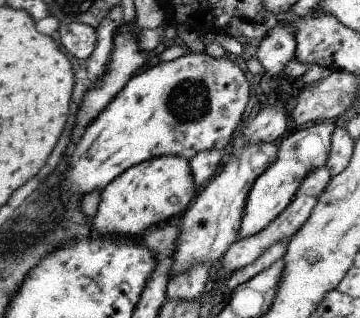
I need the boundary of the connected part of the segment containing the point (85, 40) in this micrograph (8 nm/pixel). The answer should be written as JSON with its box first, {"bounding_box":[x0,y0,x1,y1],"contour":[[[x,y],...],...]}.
{"bounding_box":[58,23,96,60],"contour":[[[80,23],[59,25],[58,41],[74,58],[86,60],[96,47],[96,31]]]}

